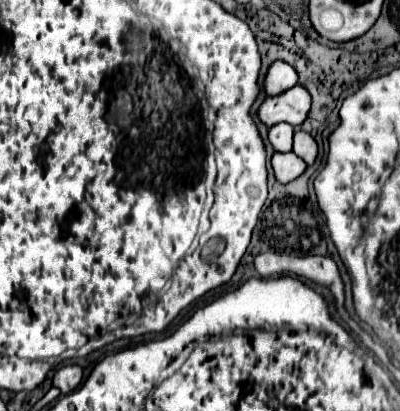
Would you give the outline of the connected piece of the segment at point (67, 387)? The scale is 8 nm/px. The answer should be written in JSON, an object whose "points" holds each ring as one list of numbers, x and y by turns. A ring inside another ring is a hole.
{"points":[[68,364,62,366,56,374,54,374,54,386,60,388,62,394,68,394,72,390,76,390,82,382,82,368,76,364]]}

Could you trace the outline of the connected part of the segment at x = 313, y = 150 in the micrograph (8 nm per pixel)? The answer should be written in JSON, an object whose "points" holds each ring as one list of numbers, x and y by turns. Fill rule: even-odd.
{"points":[[298,130,294,134,294,154,298,154,306,164,314,164,316,156,318,156,316,140,308,132]]}

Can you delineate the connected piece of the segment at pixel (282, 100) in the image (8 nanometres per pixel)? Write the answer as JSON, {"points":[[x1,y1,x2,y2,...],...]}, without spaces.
{"points":[[296,84,282,96,274,96,274,98,268,96,258,110,258,118,266,126,274,126,280,122,300,126,308,118,310,106,312,106,312,96,304,86]]}

